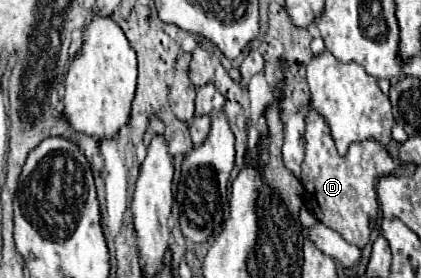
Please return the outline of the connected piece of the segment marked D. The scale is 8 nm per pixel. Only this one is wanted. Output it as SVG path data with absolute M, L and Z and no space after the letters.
M313 107L307 111L307 129L305 129L305 159L303 159L301 183L305 187L305 205L315 211L317 219L329 229L337 231L345 241L365 247L369 243L371 227L369 223L377 217L377 179L391 175L395 163L387 153L385 145L375 139L353 143L347 155L339 155L329 131L329 125Z

